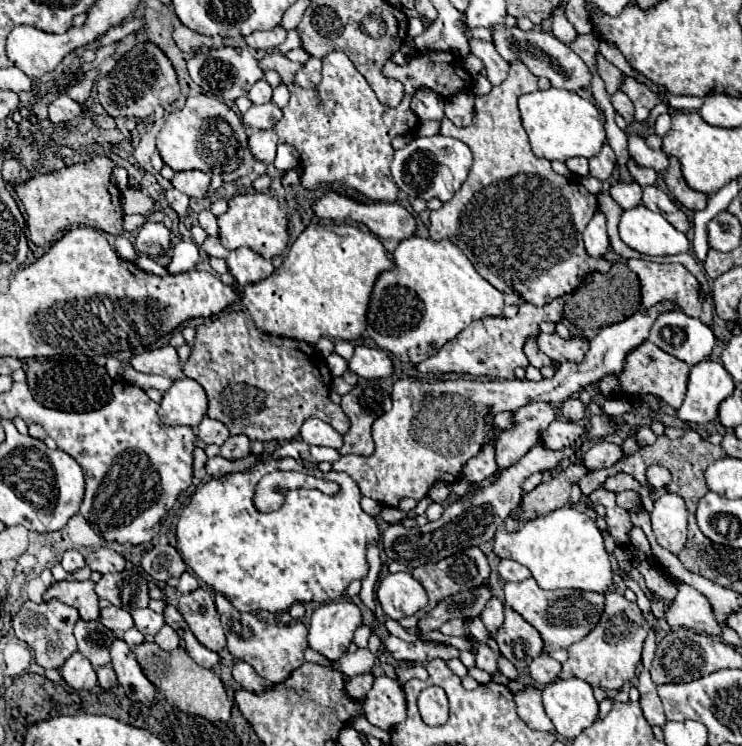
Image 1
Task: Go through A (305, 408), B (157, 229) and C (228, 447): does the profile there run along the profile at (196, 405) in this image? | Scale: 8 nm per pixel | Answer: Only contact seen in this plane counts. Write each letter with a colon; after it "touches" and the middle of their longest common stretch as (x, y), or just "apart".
A: touches (203, 391)
B: apart
C: apart

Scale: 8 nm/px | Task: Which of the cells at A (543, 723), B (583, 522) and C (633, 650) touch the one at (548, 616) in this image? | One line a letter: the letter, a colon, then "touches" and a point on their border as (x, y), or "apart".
A: apart
B: touches (564, 588)
C: touches (595, 624)

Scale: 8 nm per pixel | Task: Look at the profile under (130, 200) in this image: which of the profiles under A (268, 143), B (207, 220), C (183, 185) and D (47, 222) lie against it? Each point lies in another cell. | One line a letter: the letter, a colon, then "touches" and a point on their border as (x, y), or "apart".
A: apart
B: apart
C: apart
D: touches (120, 203)

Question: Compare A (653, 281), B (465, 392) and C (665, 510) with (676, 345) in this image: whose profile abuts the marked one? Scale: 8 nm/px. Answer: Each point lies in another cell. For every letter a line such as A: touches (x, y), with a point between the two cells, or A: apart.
A: touches (686, 313)
B: touches (655, 320)
C: apart

